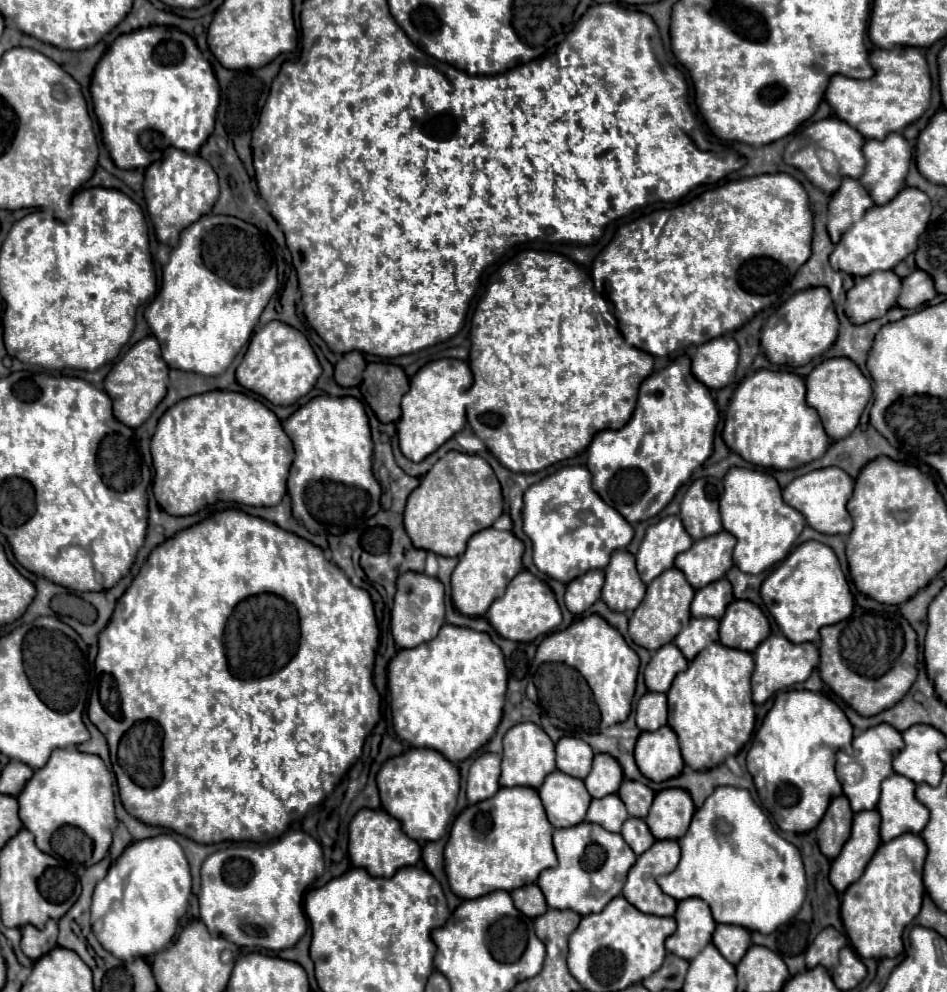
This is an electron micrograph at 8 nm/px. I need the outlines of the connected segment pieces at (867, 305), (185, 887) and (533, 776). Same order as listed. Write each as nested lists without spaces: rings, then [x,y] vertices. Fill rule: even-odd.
[[[875,271],[867,279],[855,277],[855,285],[847,291],[845,313],[853,325],[863,325],[883,317],[897,301],[901,279],[893,271]]]
[[[171,835],[133,841],[97,883],[91,925],[99,943],[123,961],[161,951],[177,933],[177,923],[191,897],[191,873],[181,845]]]
[[[517,723],[503,737],[503,763],[501,763],[501,779],[503,787],[527,785],[539,789],[543,779],[555,771],[555,745],[549,735],[535,723]]]

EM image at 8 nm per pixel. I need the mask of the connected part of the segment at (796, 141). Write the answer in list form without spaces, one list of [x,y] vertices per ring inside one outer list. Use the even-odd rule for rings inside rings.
[[[827,117],[827,119],[815,121],[811,125],[803,127],[789,141],[783,159],[787,165],[801,169],[815,187],[819,187],[821,191],[831,195],[833,191],[839,189],[841,177],[847,175],[847,177],[859,179],[863,175],[863,169],[865,169],[865,159],[861,153],[863,143],[865,143],[865,139],[863,139],[863,135],[859,135],[859,131],[855,131],[853,127],[847,127],[847,123],[843,123],[841,119]],[[836,166],[839,168],[835,168]]]

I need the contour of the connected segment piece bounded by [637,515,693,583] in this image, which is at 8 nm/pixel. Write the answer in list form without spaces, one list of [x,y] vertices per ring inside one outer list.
[[[677,515],[665,517],[651,525],[637,553],[637,571],[643,583],[651,583],[665,569],[671,569],[675,557],[687,551],[691,545],[693,539],[687,535]]]

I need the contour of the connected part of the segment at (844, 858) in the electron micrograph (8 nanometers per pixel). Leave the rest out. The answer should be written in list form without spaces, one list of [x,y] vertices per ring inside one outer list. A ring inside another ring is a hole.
[[[877,809],[855,813],[849,841],[843,845],[839,857],[831,861],[829,879],[839,893],[843,893],[855,879],[859,879],[859,875],[863,875],[863,867],[869,863],[871,855],[881,843],[879,825],[881,819]]]

